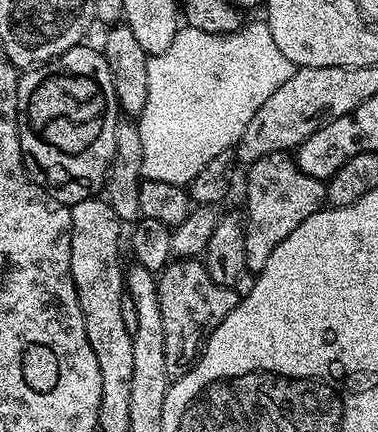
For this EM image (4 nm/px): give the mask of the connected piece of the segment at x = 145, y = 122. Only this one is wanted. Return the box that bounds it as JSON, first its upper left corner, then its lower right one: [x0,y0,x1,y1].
[137,19,296,187]

